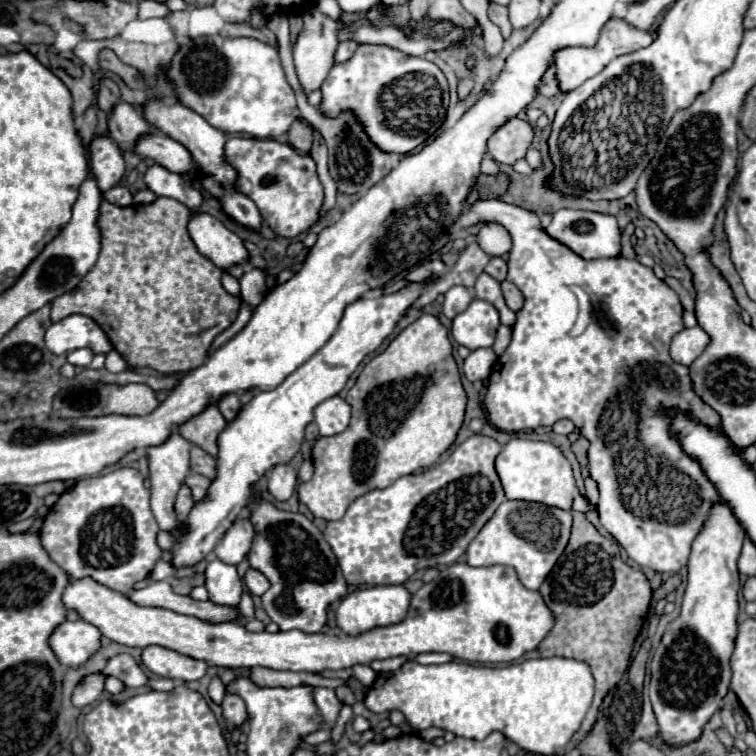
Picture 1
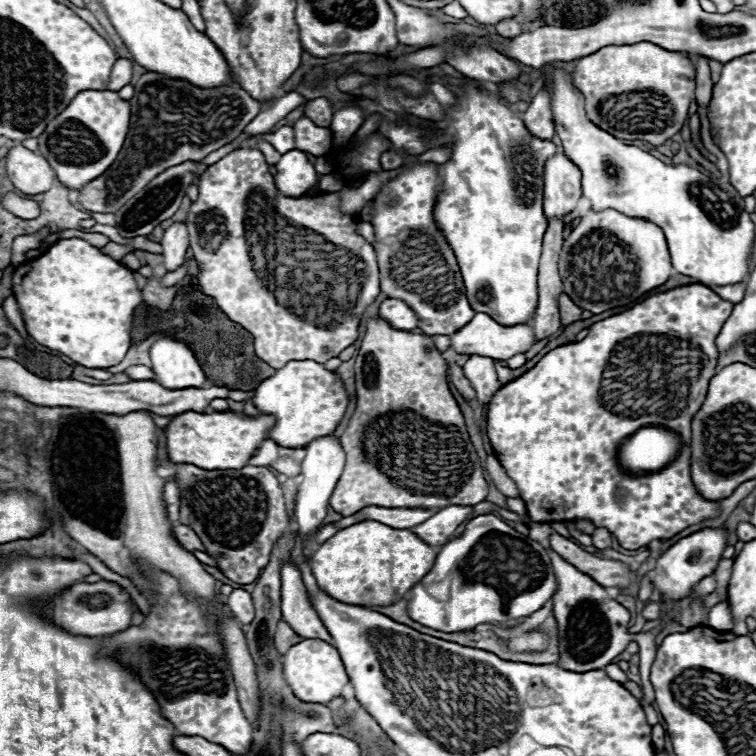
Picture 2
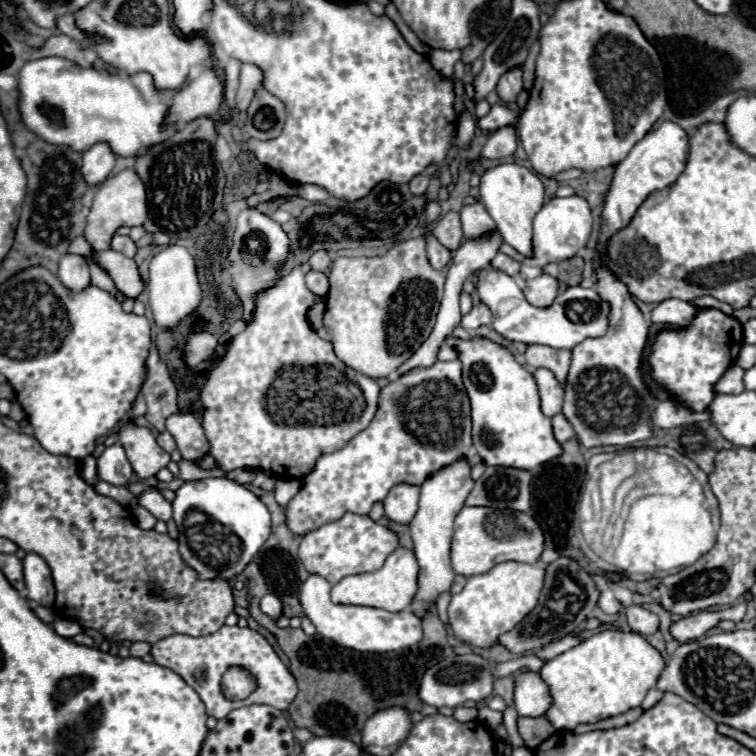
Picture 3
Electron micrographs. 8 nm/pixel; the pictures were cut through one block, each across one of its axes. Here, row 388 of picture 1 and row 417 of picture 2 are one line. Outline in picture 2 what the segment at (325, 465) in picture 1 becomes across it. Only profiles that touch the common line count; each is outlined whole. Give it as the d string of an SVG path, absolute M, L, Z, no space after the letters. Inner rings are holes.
M372 318L368 320L354 368L358 400L348 428L340 438L346 452L346 466L330 496L330 506L342 516L352 516L366 506L440 510L448 504L478 504L486 500L488 482L482 464L466 432L460 406L446 382L448 364L442 360L430 336L396 330L382 318Z

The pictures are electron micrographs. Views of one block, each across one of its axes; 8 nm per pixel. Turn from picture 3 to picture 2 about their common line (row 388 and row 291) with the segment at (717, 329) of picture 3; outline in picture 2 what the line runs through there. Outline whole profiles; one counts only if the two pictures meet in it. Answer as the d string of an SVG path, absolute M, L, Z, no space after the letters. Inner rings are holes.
M690 284L690 286L680 286L656 296L646 298L644 302L636 304L634 308L610 316L606 320L600 320L596 324L590 326L588 336L582 342L572 342L566 346L558 346L554 350L550 350L534 368L530 368L526 374L522 374L520 378L504 384L490 400L488 404L488 418L486 418L486 432L490 438L490 444L496 452L496 458L500 460L500 464L504 466L506 474L516 482L518 490L520 490L520 498L526 502L528 514L532 516L532 520L536 522L566 522L566 520L580 520L580 518L588 518L594 522L594 526L602 526L608 528L614 538L618 540L618 544L626 550L638 550L642 546L646 546L650 540L668 540L676 534L680 534L682 530L686 530L688 526L700 524L704 520L716 518L720 514L720 500L706 500L698 494L694 482L692 482L692 474L690 474L690 456L692 456L692 418L696 416L696 412L702 408L704 398L706 398L706 390L710 384L710 378L714 376L716 364L718 364L718 348L716 348L716 336L722 330L724 322L728 320L728 316L732 314L734 304L722 300L714 290L710 290L704 284ZM644 426L664 426L670 428L674 432L680 434L684 446L680 456L668 464L666 468L662 468L660 472L654 474L646 474L646 476L634 476L634 474L626 474L620 470L620 462L618 462L618 446L622 444L624 436L634 434L638 428Z

